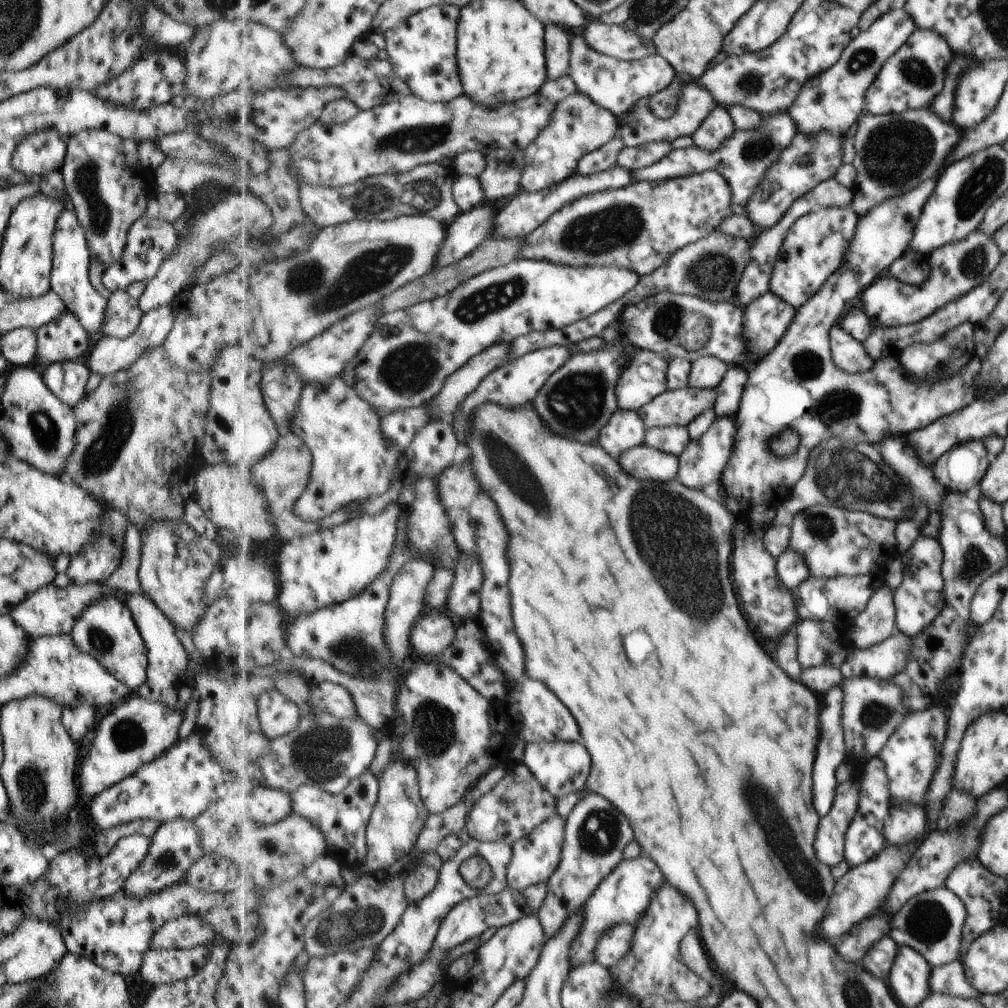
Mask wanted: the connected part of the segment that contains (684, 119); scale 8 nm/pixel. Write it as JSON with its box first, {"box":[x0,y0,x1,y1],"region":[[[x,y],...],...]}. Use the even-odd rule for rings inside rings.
{"box":[619,82,719,147],"region":[[[693,82],[684,86],[678,111],[670,119],[660,119],[650,110],[650,98],[641,99],[624,117],[620,118],[619,137],[627,147],[642,147],[643,145],[669,141],[670,143],[683,136],[692,137],[702,126],[703,121],[719,106],[712,92]]]}

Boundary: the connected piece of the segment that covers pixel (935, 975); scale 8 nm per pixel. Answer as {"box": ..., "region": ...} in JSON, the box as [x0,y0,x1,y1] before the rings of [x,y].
{"box":[930,958,981,999],"region":[[[957,958],[942,967],[933,967],[930,972],[931,993],[943,993],[949,996],[978,999],[981,995],[966,979],[966,968]]]}

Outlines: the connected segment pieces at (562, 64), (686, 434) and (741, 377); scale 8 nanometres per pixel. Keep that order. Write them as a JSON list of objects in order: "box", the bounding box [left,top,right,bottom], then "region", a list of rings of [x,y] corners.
[{"box":[546,25,571,80],"region":[[[559,25],[546,26],[548,80],[559,80],[570,74],[571,35]]]},{"box":[644,425,692,457],"region":[[[683,425],[647,429],[644,444],[680,457],[692,441],[690,430]]]},{"box":[714,364,749,417],"region":[[[741,364],[730,367],[723,382],[717,388],[719,396],[714,409],[718,417],[737,416],[749,379],[749,371]]]}]

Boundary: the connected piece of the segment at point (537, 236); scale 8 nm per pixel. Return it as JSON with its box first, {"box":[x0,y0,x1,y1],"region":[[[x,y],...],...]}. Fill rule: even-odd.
{"box":[519,171,733,277],"region":[[[705,171],[695,173],[688,177],[679,177],[669,179],[661,183],[649,181],[635,181],[629,186],[615,189],[613,191],[599,191],[595,194],[582,196],[581,199],[574,200],[565,208],[558,210],[551,218],[543,223],[541,227],[534,230],[531,234],[525,236],[525,246],[519,256],[525,259],[533,259],[535,261],[549,261],[558,265],[567,265],[572,267],[612,267],[618,266],[622,269],[635,271],[639,276],[644,277],[653,274],[656,269],[664,265],[678,250],[681,250],[685,245],[697,242],[699,239],[709,236],[719,228],[719,224],[733,214],[733,192],[728,180],[719,171]]]}

